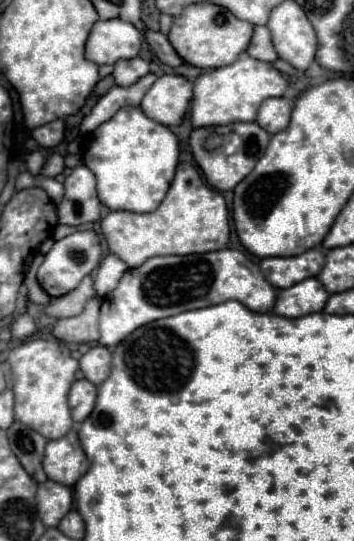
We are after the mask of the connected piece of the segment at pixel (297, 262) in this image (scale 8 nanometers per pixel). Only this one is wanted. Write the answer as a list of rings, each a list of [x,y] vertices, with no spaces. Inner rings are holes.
[[[311,248],[299,256],[291,258],[265,258],[261,260],[261,272],[269,278],[275,288],[289,288],[305,278],[317,276],[325,264],[325,254],[317,248]]]

